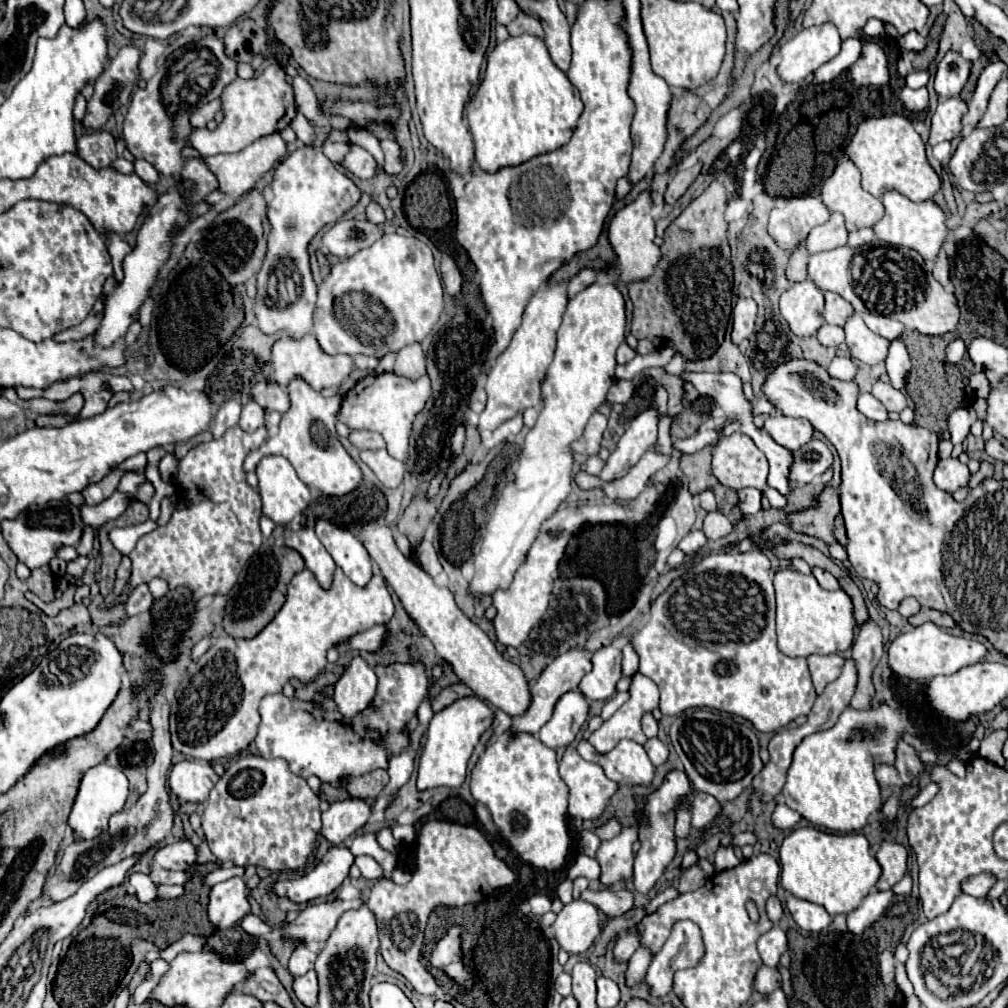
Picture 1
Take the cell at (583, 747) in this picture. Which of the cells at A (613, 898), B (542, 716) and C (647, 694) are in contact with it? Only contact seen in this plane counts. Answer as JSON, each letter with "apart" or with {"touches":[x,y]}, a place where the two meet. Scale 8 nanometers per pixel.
{"A":"apart","B":"apart","C":{"touches":[614,746]}}

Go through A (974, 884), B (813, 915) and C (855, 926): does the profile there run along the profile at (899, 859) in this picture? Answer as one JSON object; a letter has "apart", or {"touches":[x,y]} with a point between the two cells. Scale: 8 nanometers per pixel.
{"A":"apart","B":"apart","C":{"touches":[883,890]}}

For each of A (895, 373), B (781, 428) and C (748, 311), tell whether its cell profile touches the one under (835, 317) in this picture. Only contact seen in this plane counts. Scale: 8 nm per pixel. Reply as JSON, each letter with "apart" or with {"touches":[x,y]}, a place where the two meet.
{"A":"apart","B":"apart","C":"apart"}

